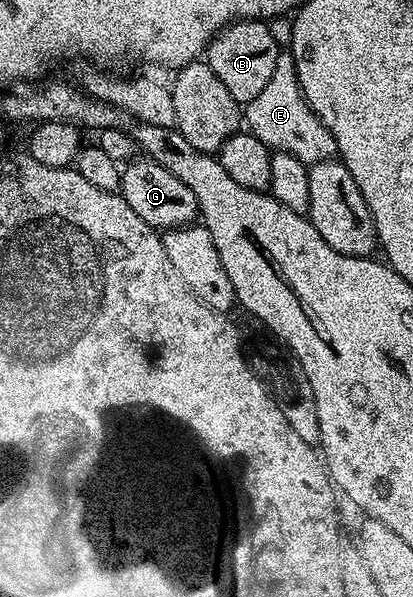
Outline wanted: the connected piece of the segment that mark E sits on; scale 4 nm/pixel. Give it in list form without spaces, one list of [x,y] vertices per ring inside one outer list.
[[[281,50],[270,82],[263,87],[262,93],[258,93],[258,97],[254,97],[254,101],[243,108],[243,122],[246,127],[248,125],[250,134],[258,137],[258,141],[262,141],[269,149],[290,153],[303,163],[327,163],[337,154],[336,142],[330,129],[326,129],[326,125],[304,100],[291,50]]]

